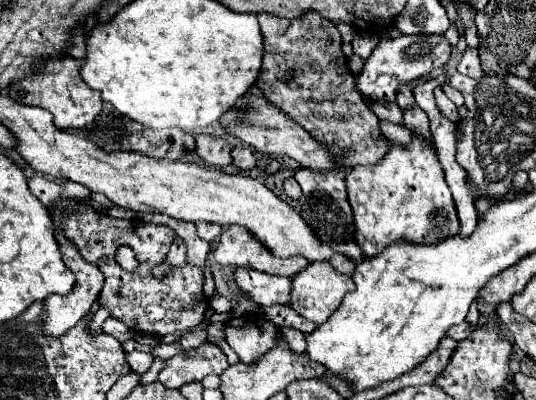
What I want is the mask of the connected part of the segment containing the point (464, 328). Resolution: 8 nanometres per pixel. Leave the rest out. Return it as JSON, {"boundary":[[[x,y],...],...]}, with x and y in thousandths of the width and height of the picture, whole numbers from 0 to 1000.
{"boundary":[[[856,808],[856,813],[845,813],[845,823],[838,823],[838,833],[830,833],[834,843],[845,843],[849,853],[864,853],[864,843],[871,843],[882,823],[871,813],[871,808]]]}

